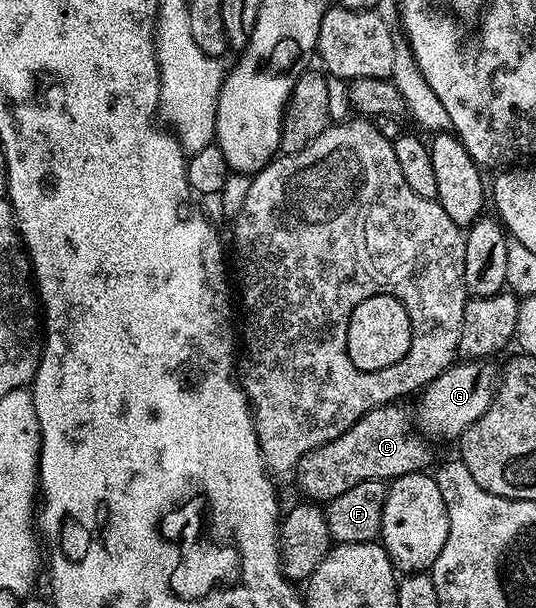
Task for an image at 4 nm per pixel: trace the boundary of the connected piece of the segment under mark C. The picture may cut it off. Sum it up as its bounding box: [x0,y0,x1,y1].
[297,402,432,502]

